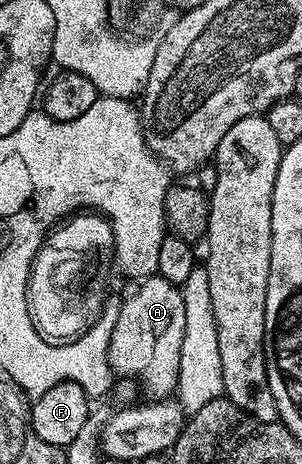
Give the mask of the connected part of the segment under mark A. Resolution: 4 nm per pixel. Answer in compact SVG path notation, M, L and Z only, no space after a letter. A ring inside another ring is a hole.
M154 275L141 279L118 310L118 322L110 337L109 366L117 377L129 376L140 383L149 401L166 400L175 393L178 358L186 334L186 306L183 291L166 278Z

